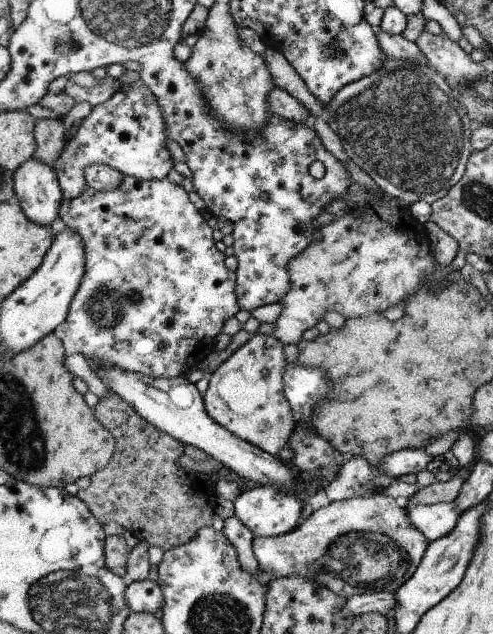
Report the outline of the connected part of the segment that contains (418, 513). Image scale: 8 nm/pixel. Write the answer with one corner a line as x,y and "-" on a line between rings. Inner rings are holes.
409,501
405,510
410,516
410,521
425,534
430,544
451,533
462,515
462,510
455,501
432,505

